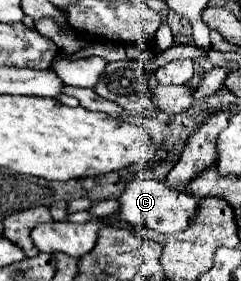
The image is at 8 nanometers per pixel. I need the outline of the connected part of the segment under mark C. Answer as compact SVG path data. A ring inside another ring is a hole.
M132 181L120 195L120 217L132 227L150 227L162 235L184 231L190 225L190 217L198 209L198 199L190 193L166 187L162 181Z

